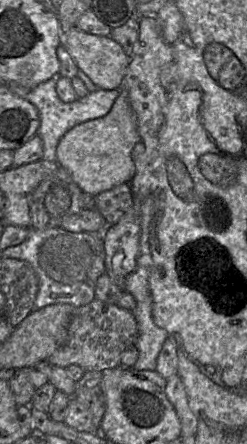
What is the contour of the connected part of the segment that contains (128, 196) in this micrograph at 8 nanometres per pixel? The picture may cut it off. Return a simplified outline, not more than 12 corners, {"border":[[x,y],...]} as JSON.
{"border":[[129,183],[94,197],[107,226],[118,223],[132,208]]}

